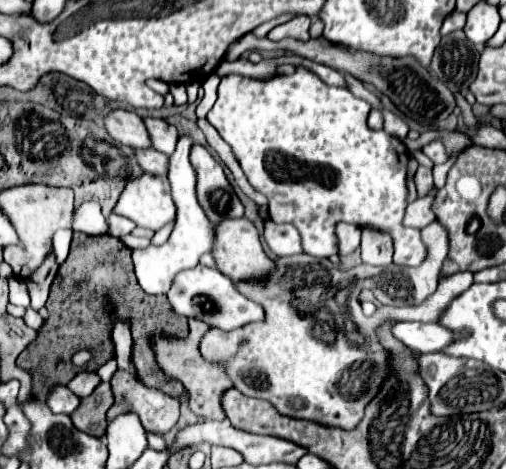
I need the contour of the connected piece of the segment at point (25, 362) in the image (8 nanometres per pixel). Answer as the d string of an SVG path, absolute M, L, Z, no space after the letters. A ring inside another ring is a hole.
M73 233L69 257L59 269L59 277L51 287L49 307L55 307L55 311L49 311L49 319L39 331L37 341L31 343L17 359L17 365L33 375L35 399L45 403L55 383L67 385L75 377L77 367L71 363L71 357L79 349L89 349L93 353L93 359L85 367L85 371L97 371L105 361L115 357L115 345L111 339L115 321L111 309L115 309L117 319L129 319L133 335L133 365L137 369L139 379L147 387L161 389L171 397L187 395L185 387L179 381L167 377L161 371L151 347L151 339L157 333L185 339L189 335L187 319L171 309L167 297L149 297L137 285L131 249L121 239L115 239L111 235ZM63 295L67 295L69 301L63 301Z

